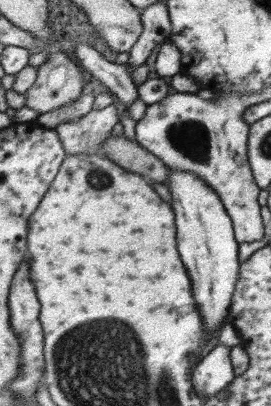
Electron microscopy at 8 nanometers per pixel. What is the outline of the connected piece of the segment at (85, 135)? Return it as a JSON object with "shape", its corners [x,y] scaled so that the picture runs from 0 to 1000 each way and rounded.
{"shape":[[[421,254],[325,273],[269,298],[199,308],[232,372],[255,379],[369,379],[369,357],[435,300]]]}

